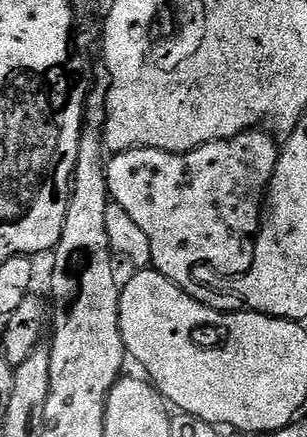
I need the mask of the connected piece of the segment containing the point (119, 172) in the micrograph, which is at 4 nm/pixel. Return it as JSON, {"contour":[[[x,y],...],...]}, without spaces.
{"contour":[[[257,128],[233,138],[199,146],[185,154],[149,149],[121,150],[107,159],[108,192],[111,201],[126,208],[126,212],[130,212],[130,220],[134,220],[134,224],[138,224],[138,228],[146,232],[146,240],[150,240],[154,269],[169,278],[175,286],[182,286],[192,298],[199,298],[202,305],[209,306],[211,310],[235,314],[245,309],[243,298],[235,292],[200,292],[192,283],[192,273],[195,270],[213,270],[224,278],[236,280],[251,268],[256,237],[262,221],[262,207],[265,205],[268,188],[272,185],[272,177],[280,159],[280,146],[275,140],[277,141],[267,129]]]}

